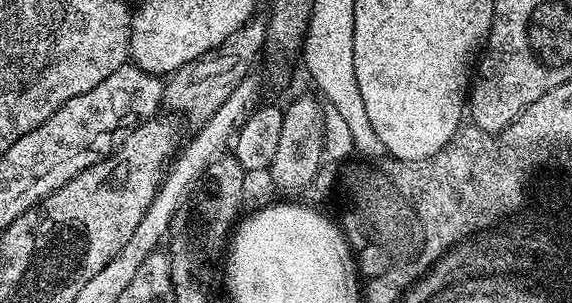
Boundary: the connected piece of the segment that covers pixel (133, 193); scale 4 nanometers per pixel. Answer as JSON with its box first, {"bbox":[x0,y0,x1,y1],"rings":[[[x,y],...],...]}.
{"bbox":[46,117,179,255],"rings":[[[154,117],[139,124],[134,131],[128,132],[127,137],[120,140],[119,146],[112,155],[83,169],[83,173],[71,177],[71,181],[67,181],[67,185],[63,185],[61,189],[55,189],[55,193],[48,195],[46,201],[49,215],[57,221],[77,221],[79,223],[79,221],[87,219],[87,233],[93,237],[93,241],[99,241],[101,247],[105,245],[105,241],[111,241],[111,251],[118,255],[123,249],[123,245],[127,245],[127,241],[131,241],[131,233],[135,233],[139,221],[143,221],[143,213],[147,213],[155,193],[161,187],[162,178],[179,147],[177,127],[172,123],[174,120],[161,118]]]}

